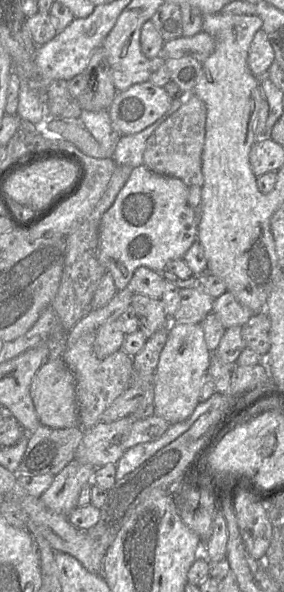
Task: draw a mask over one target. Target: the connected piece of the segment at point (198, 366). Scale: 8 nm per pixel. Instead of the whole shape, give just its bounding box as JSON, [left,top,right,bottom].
[154,323,211,424]

